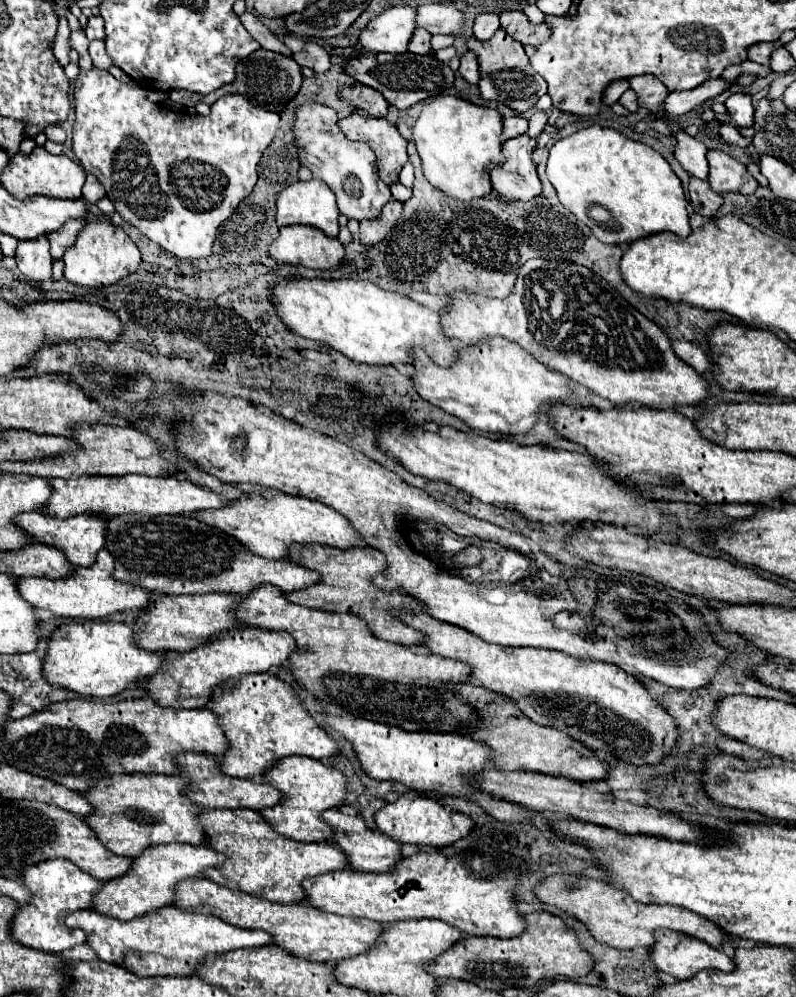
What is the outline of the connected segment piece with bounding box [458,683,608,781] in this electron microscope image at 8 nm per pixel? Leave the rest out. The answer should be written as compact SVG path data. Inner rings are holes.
M460 685L458 695L474 705L482 717L482 729L478 731L478 741L484 741L492 747L496 767L504 771L536 771L556 777L568 777L576 781L598 781L608 777L608 765L600 761L590 747L584 743L572 739L570 735L564 735L562 731L556 731L552 727L544 727L538 723L532 723L508 697L496 695L488 691L482 685Z

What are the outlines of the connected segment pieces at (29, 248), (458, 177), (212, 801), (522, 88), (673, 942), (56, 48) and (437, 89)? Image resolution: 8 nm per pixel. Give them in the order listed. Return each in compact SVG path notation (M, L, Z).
M40 237L34 241L18 241L16 251L18 271L30 281L48 281L52 277L52 257L48 239Z
M456 95L440 97L424 105L412 127L412 137L422 159L424 177L448 197L470 201L492 191L488 167L502 163L502 115L488 107L478 107Z
M180 753L178 755L178 763L180 769L190 777L190 785L188 785L188 797L198 803L200 807L210 807L210 809L236 809L236 807L248 807L248 809L256 809L262 811L266 807L278 805L284 799L284 793L268 783L262 781L252 781L252 779L240 779L240 777L230 777L224 775L222 771L222 763L218 757L214 755L206 755L206 753Z
M498 29L496 35L486 43L478 41L476 37L470 37L466 45L470 51L478 55L478 63L480 63L478 87L480 87L482 99L502 103L518 113L526 113L546 93L546 83L536 71L532 71L532 65L524 53L524 47L518 41L514 41L504 29Z
M664 929L664 931L656 931L656 945L652 947L652 961L654 965L680 979L680 981L686 981L686 979L692 979L698 971L702 969L720 969L720 971L734 971L734 961L724 955L722 951L710 947L708 943L692 937L692 935L686 935L686 933L678 933L678 931L670 931L670 929Z
M58 17L58 31L54 35L52 53L54 53L54 57L58 59L58 63L62 67L70 63L70 59L68 59L68 51L70 51L68 37L70 37L70 29L68 29L68 23L66 23L66 17Z
M408 51L400 53L400 55L362 53L356 59L352 59L352 63L346 63L346 65L348 65L346 71L356 81L380 91L384 95L384 99L398 109L408 109L408 107L416 105L418 101L442 95L454 83L454 73L452 73L450 65L438 61L432 53L430 55L414 55L414 53L408 53Z

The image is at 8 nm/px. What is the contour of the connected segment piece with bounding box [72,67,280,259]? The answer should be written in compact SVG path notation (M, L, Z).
M80 71L74 89L74 135L72 147L82 167L92 173L106 189L106 197L114 203L116 213L138 227L148 239L166 251L182 257L210 257L218 227L234 213L238 203L248 197L258 179L258 161L276 137L280 115L254 107L242 95L224 95L212 105L208 117L172 111L162 103L152 103L144 87L136 83L120 83L108 71Z

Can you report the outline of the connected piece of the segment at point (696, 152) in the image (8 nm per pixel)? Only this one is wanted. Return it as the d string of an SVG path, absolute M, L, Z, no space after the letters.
M680 131L676 135L678 143L674 147L674 157L676 161L684 167L684 171L692 177L698 177L698 179L706 179L708 177L708 161L706 161L706 153L708 153L708 147L688 135L686 131Z

